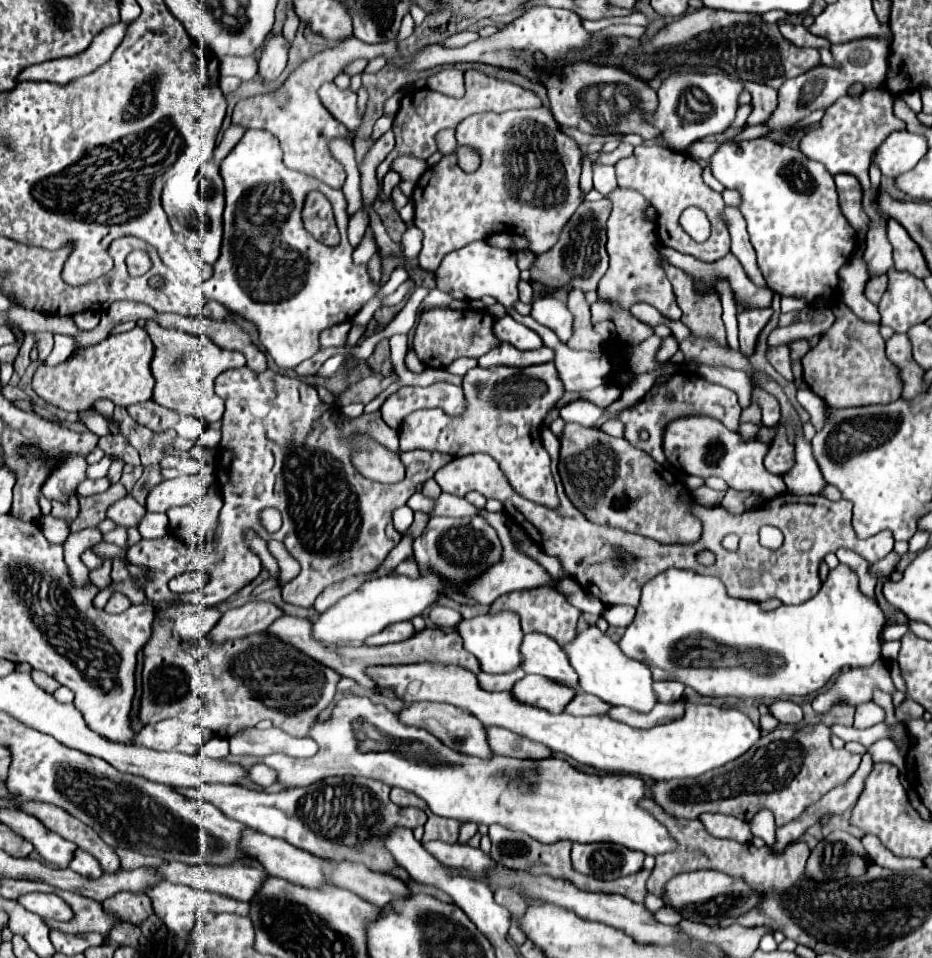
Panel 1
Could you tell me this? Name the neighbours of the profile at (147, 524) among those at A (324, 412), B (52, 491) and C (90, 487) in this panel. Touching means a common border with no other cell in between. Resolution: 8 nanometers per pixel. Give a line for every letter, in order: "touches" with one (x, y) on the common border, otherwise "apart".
A: touches (154, 538)
B: apart
C: apart

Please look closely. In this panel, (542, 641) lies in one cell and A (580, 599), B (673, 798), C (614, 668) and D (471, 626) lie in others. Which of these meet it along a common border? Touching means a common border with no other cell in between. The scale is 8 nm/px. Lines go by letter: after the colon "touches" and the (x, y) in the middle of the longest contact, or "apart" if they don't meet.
A: apart
B: apart
C: touches (571, 666)
D: touches (521, 652)

